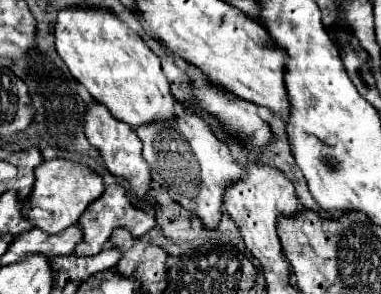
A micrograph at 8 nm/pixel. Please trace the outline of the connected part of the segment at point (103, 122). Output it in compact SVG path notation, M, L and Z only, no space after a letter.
M97 101L87 105L83 121L85 121L85 137L87 137L87 141L101 151L101 157L103 157L107 169L117 177L125 177L131 183L131 189L137 195L147 193L149 187L151 187L151 175L149 175L149 167L147 167L145 159L141 157L141 141L135 135L135 131L127 123L121 123L119 119L115 119L109 113L109 109L105 105L97 103Z

